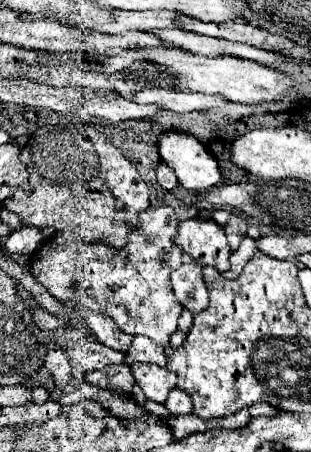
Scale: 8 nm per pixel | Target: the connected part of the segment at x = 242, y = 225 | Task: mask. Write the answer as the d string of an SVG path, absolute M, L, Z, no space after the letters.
M234 212L234 214L230 216L230 220L228 220L228 224L224 226L224 232L226 232L226 236L228 236L228 242L230 242L230 248L232 248L232 250L236 250L236 248L240 246L242 238L246 236L246 230L248 230L248 224L240 218L238 212Z

